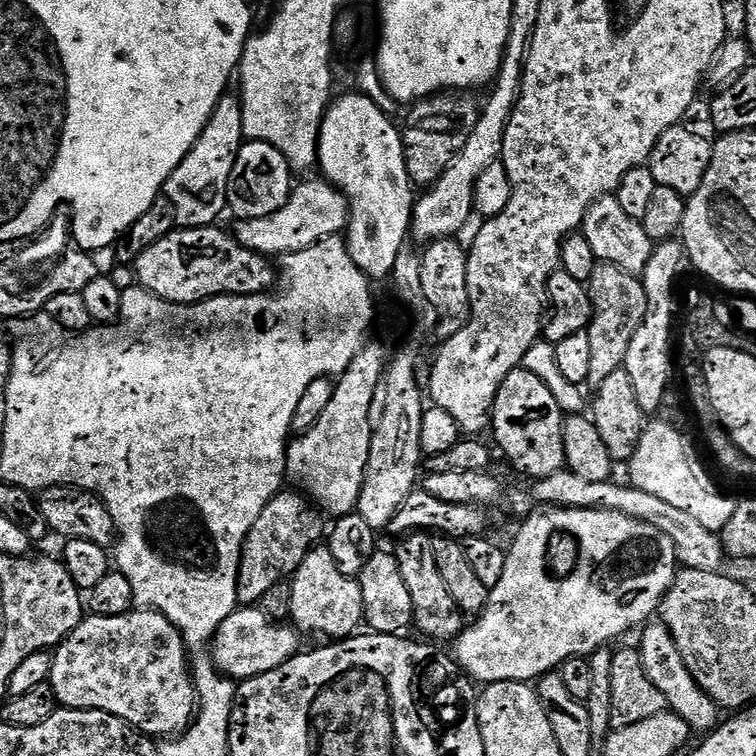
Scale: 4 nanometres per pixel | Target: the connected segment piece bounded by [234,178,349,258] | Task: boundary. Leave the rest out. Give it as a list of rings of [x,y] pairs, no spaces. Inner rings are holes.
[[[324,178],[317,179],[306,181],[304,188],[297,187],[288,196],[287,202],[274,214],[249,220],[237,219],[234,229],[237,242],[259,256],[283,258],[324,240],[339,237],[348,226],[349,203],[335,185]]]

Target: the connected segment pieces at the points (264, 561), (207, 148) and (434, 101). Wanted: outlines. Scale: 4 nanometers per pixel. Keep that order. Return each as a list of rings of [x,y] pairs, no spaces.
[[[281,490],[262,510],[251,527],[241,550],[240,579],[237,598],[244,606],[256,606],[267,592],[272,592],[280,583],[295,576],[298,566],[309,550],[325,539],[325,517],[307,496],[296,490]]]
[[[225,94],[221,96],[214,114],[210,114],[202,134],[196,139],[186,158],[182,158],[182,162],[164,183],[163,199],[180,228],[207,228],[215,225],[219,221],[216,219],[226,212],[230,174],[243,143],[245,139],[239,95]]]
[[[445,90],[426,100],[417,100],[411,105],[408,125],[403,125],[405,164],[413,185],[431,186],[442,178],[444,171],[452,165],[454,158],[466,146],[470,130],[478,122],[481,109],[475,95],[464,90]]]

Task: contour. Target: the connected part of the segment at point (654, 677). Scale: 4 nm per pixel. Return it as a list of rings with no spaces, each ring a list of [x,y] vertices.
[[[652,622],[640,634],[638,649],[642,666],[645,667],[650,681],[654,682],[654,686],[665,695],[668,708],[684,719],[693,733],[707,734],[713,731],[721,723],[722,709],[702,691],[696,679],[690,674],[686,662],[682,662],[682,654],[667,626],[662,622]]]

